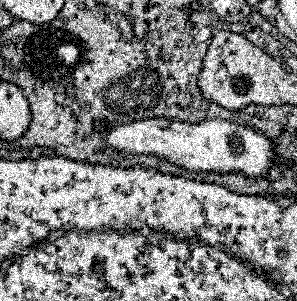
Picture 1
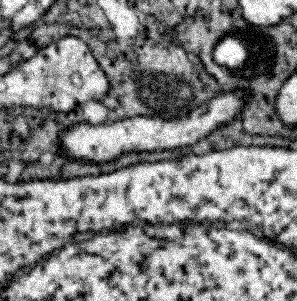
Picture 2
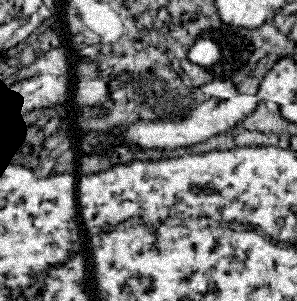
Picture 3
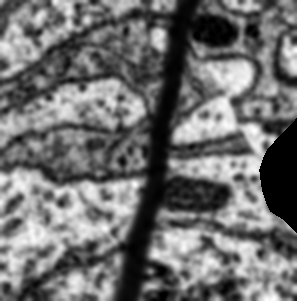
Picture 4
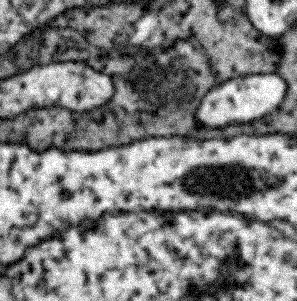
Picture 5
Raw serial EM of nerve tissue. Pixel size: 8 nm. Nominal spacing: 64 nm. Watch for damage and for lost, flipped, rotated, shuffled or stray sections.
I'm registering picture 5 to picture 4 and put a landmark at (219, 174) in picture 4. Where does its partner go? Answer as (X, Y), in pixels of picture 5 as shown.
(237, 162)

